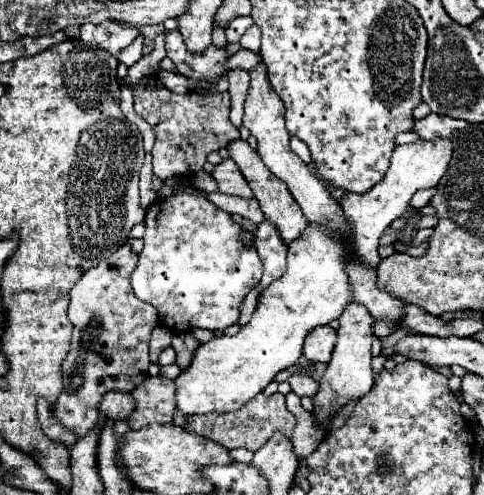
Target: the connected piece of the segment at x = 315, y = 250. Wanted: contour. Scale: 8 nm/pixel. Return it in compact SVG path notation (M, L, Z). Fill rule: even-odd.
M309 224L301 240L289 246L287 272L283 278L275 280L263 296L259 296L251 322L235 336L215 336L207 344L201 344L191 366L175 378L177 408L183 414L239 410L255 398L277 372L297 364L307 334L317 326L337 320L353 300L343 268L347 256L349 250L343 240L331 238Z

